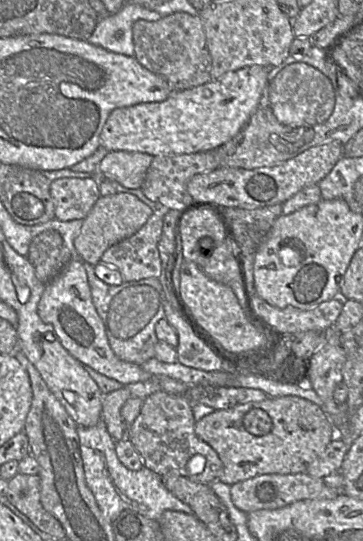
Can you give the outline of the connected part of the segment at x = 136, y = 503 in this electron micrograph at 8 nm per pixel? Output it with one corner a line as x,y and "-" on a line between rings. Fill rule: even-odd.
102,420
93,427
78,426
77,434
86,484
108,521
113,522
124,510
135,511
156,521
166,510
193,514
188,505
165,488
159,474
145,466
138,471
131,471
123,466
115,452
117,442
110,437

